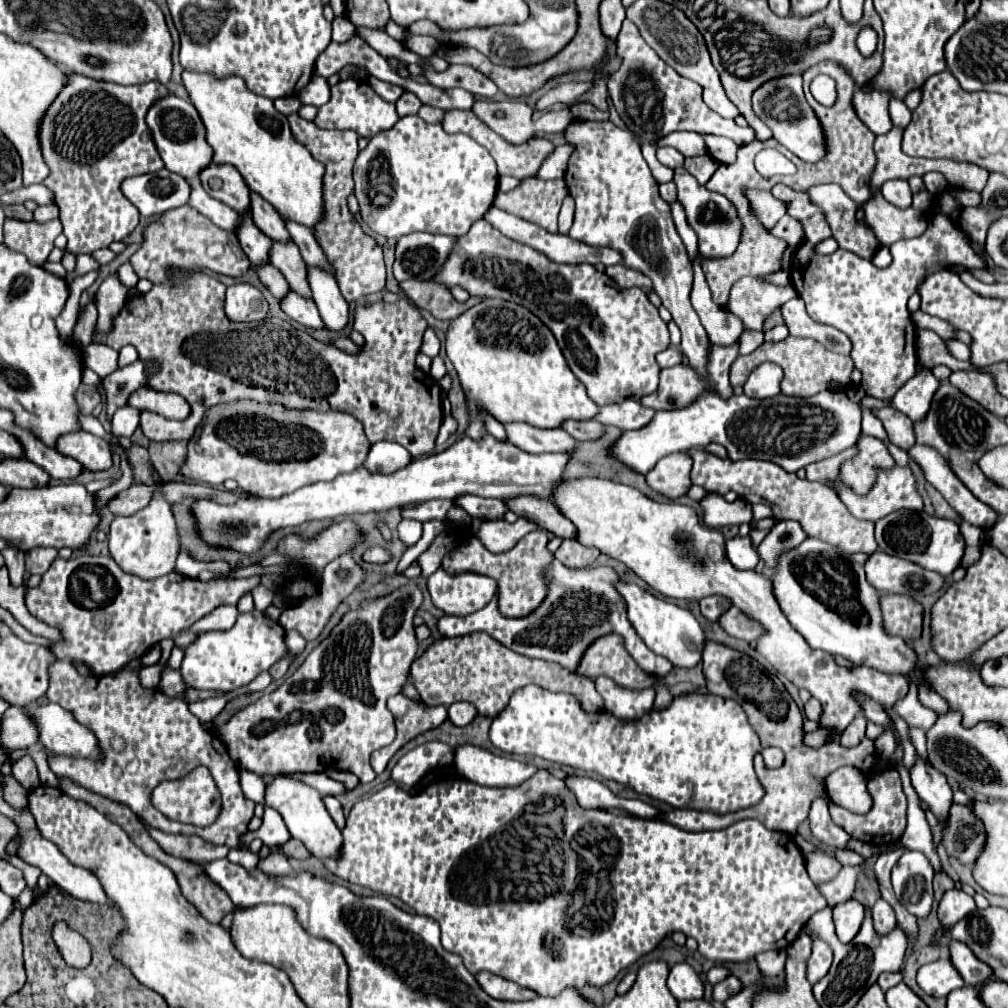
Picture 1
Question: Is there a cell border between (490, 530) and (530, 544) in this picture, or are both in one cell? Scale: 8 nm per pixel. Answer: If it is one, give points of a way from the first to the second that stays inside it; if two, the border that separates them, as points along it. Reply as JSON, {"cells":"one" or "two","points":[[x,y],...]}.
{"cells":"two","points":[[475,535],[489,551],[499,554],[513,549],[527,533],[532,533],[538,528]]}

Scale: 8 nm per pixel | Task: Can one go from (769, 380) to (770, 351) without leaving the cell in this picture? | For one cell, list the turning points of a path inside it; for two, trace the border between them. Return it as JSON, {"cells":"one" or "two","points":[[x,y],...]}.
{"cells":"two","points":[[742,387],[751,371],[757,365],[765,361],[772,361],[780,365],[784,371],[782,394]]}

